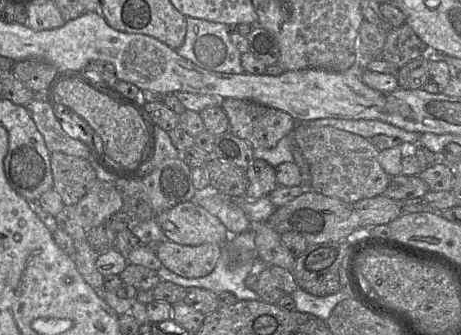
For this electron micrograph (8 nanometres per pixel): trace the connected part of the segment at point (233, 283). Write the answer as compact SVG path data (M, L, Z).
M221 248L220 258L214 270L199 278L184 278L164 266L157 270L161 280L172 282L184 288L199 287L213 291L217 295L222 292L231 292L239 300L259 300L259 295L246 287L245 280L254 272L254 261L248 261L239 265L226 263L226 250Z

